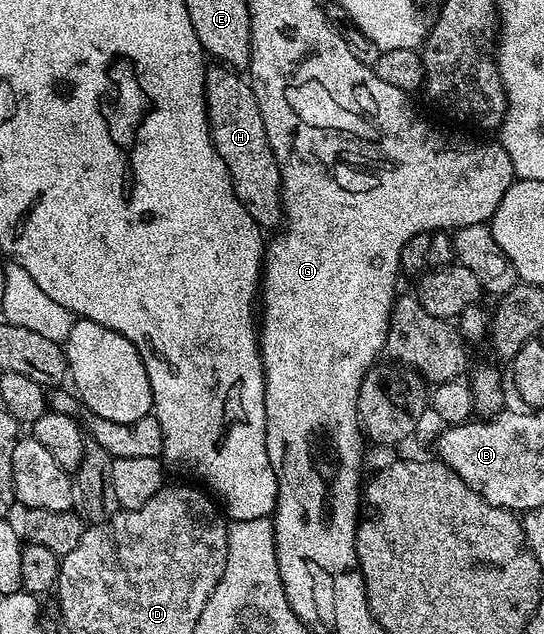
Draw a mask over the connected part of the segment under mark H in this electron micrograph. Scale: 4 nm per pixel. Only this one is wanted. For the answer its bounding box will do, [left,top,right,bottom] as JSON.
[203,64,284,227]

